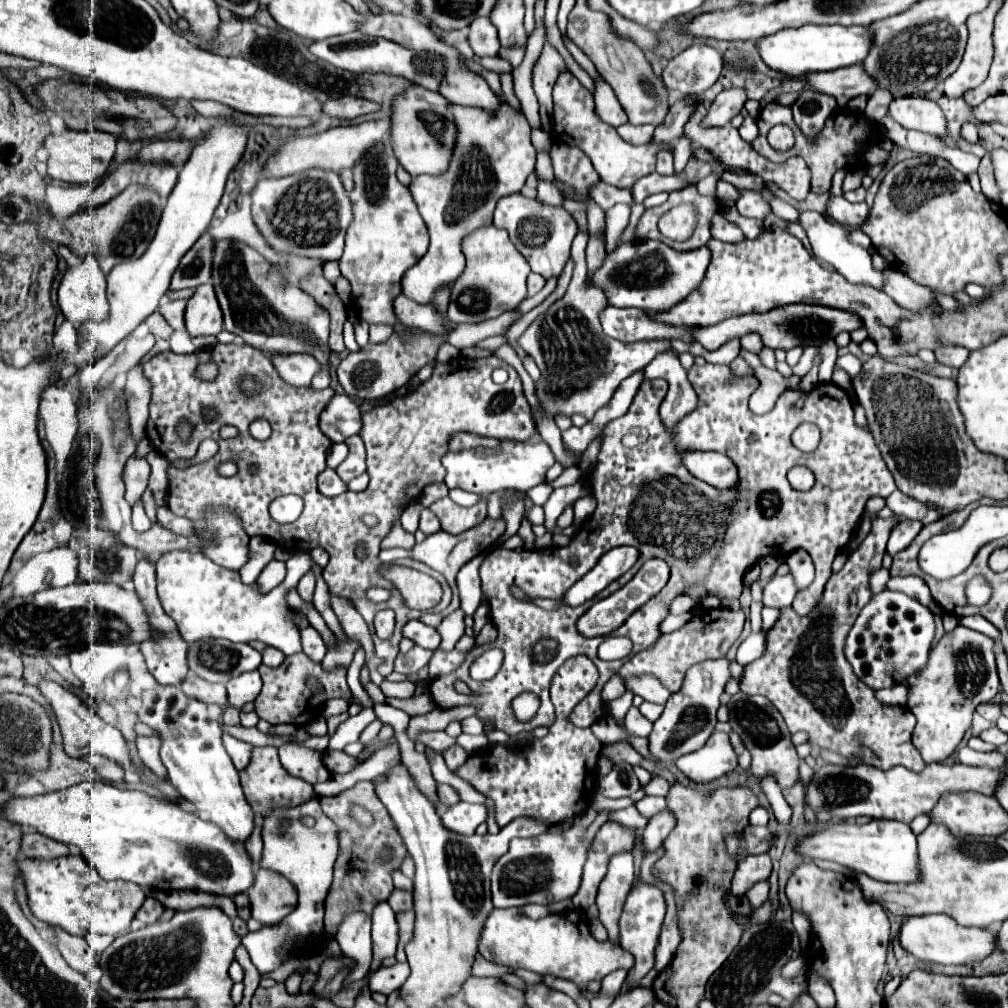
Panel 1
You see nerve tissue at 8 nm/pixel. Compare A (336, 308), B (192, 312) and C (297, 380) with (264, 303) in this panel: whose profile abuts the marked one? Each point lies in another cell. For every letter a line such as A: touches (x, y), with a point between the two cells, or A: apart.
A: touches (327, 312)
B: touches (218, 303)
C: touches (301, 353)

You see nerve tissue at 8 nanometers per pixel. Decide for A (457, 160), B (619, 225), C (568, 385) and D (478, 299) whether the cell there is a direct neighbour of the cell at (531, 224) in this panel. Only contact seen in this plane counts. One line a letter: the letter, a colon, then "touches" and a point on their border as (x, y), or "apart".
A: touches (497, 203)
B: apart
C: touches (575, 235)
D: touches (514, 245)

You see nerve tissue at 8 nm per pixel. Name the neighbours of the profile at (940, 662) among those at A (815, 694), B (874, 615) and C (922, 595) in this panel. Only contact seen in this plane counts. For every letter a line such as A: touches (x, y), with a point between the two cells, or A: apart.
A: touches (911, 735)
B: touches (924, 666)
C: apart

